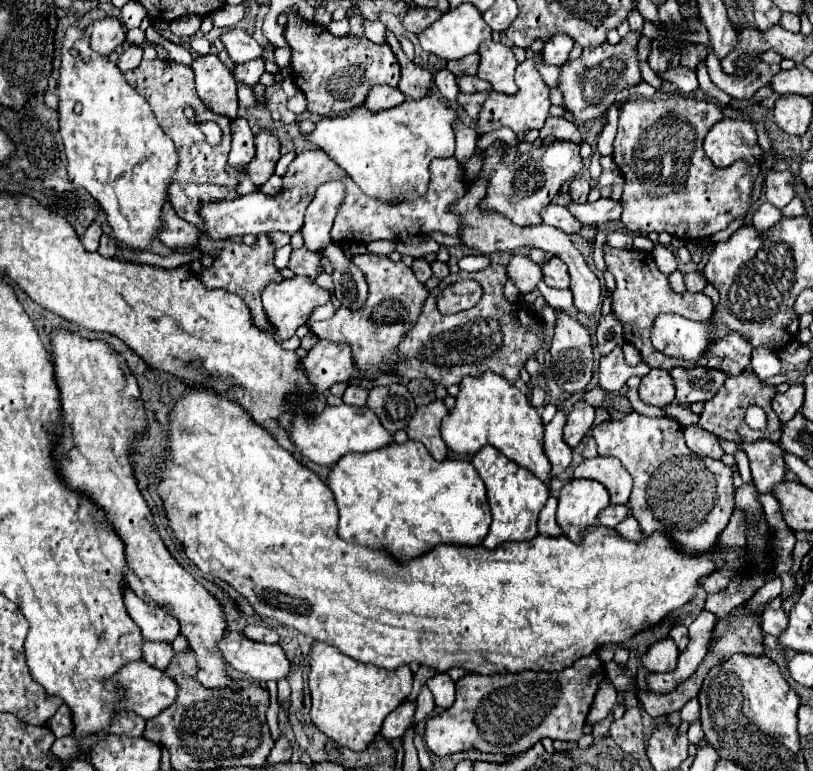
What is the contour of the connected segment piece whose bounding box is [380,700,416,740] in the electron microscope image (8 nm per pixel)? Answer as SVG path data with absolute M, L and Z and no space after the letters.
M410 700L400 704L394 712L390 712L388 718L384 720L384 726L382 726L382 732L380 732L382 738L386 738L386 740L402 738L412 724L414 712L416 712L416 702L410 702Z

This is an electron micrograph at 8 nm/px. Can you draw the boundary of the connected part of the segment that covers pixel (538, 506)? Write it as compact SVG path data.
M484 446L478 454L474 454L472 464L486 484L488 504L492 512L490 532L482 540L482 546L496 548L502 542L532 540L538 534L538 514L548 500L548 486L538 480L530 470L524 470L516 462L508 460L494 446Z

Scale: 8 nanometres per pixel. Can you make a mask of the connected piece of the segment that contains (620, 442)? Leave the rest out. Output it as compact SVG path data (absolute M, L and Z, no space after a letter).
M632 412L624 420L606 420L598 424L592 430L592 436L598 444L598 454L618 458L622 466L628 470L628 474L632 476L634 488L632 488L628 506L646 536L654 532L664 532L668 538L672 538L672 544L678 548L678 552L686 556L700 556L700 554L706 554L710 548L714 548L734 508L732 468L728 468L722 460L704 458L690 452L682 436L682 426L668 416L650 418L650 416Z

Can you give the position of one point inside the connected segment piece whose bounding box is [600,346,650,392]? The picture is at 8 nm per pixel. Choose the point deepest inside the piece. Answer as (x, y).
(614, 371)

